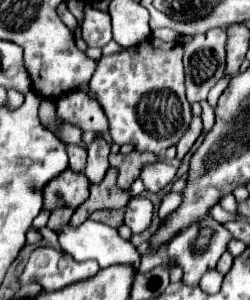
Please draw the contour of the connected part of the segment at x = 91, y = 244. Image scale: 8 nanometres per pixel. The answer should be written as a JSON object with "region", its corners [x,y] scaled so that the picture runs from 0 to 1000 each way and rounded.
{"region":[[[348,733],[316,760],[260,753],[236,773],[244,827],[284,847],[308,873],[332,867],[388,867],[404,893],[452,887],[452,880],[508,880],[532,887],[532,900],[556,900],[564,847],[548,827],[492,800],[460,760]]]}

